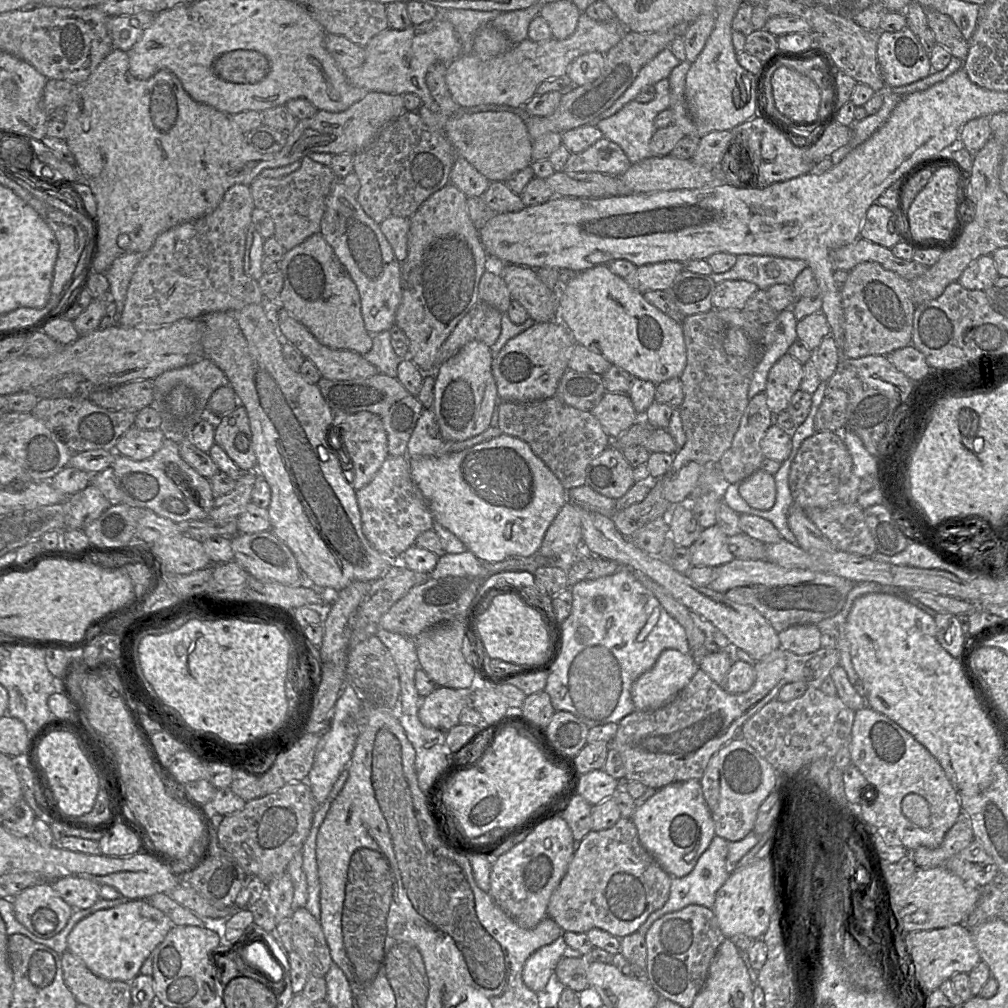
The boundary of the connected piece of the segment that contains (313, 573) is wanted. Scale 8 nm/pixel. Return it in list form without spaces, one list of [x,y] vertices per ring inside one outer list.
[[[264,303],[264,304],[250,304],[250,305],[247,305],[247,306],[245,306],[244,308],[242,308],[240,310],[228,310],[228,311],[224,311],[224,312],[208,313],[208,314],[203,315],[201,320],[202,320],[203,324],[204,324],[204,333],[203,333],[203,336],[201,338],[201,350],[203,352],[203,355],[206,358],[209,358],[210,360],[212,360],[224,372],[224,374],[226,375],[226,377],[229,380],[229,384],[234,389],[234,391],[235,391],[235,393],[236,393],[236,395],[238,397],[239,404],[244,406],[246,408],[246,410],[247,410],[247,414],[248,414],[248,417],[249,417],[249,424],[250,424],[250,428],[251,428],[251,433],[252,433],[253,447],[254,447],[256,458],[257,458],[256,472],[257,472],[257,474],[258,474],[258,476],[260,478],[264,479],[269,484],[269,487],[271,489],[271,500],[270,500],[270,504],[269,504],[269,506],[267,508],[268,512],[269,512],[269,517],[270,517],[270,531],[272,531],[279,539],[281,539],[290,548],[290,550],[292,551],[293,555],[295,556],[295,558],[297,560],[297,563],[298,563],[299,568],[301,569],[301,571],[303,573],[305,573],[308,576],[308,578],[310,580],[312,580],[313,583],[317,587],[320,587],[320,588],[332,588],[332,589],[334,589],[336,591],[340,591],[340,590],[344,589],[345,587],[347,587],[352,582],[355,582],[355,581],[373,582],[376,579],[378,579],[379,577],[381,577],[384,574],[384,572],[386,571],[386,569],[390,566],[390,562],[399,562],[399,561],[389,561],[383,554],[381,554],[379,551],[374,549],[373,546],[369,543],[369,541],[367,540],[367,538],[365,537],[365,535],[364,535],[364,533],[362,531],[361,513],[360,513],[360,509],[359,509],[357,498],[356,498],[356,491],[354,490],[352,485],[347,481],[347,474],[346,474],[346,477],[345,477],[345,471],[342,468],[342,459],[340,460],[340,457],[337,454],[337,452],[328,444],[328,440],[329,440],[329,442],[334,446],[334,448],[336,448],[336,450],[338,452],[344,454],[343,444],[342,444],[341,437],[340,437],[342,435],[340,434],[339,430],[332,430],[332,426],[333,426],[332,423],[334,421],[334,415],[335,414],[331,410],[329,405],[327,404],[326,400],[323,398],[318,385],[308,382],[302,376],[302,374],[300,372],[292,370],[288,366],[288,364],[286,363],[286,361],[284,359],[284,356],[283,356],[283,339],[280,336],[278,328],[276,326],[275,308],[273,308],[273,306],[267,307],[267,303]]]

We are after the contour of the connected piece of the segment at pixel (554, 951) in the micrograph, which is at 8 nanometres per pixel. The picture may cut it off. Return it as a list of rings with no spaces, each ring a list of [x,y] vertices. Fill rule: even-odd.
[[[562,936],[554,942],[536,950],[525,962],[522,978],[534,992],[543,990],[549,978],[555,974],[556,966],[568,947]]]

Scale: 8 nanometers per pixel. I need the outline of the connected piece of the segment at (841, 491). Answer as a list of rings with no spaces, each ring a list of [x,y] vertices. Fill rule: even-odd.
[[[816,432],[805,439],[792,461],[788,484],[794,504],[805,509],[827,508],[831,504],[855,504],[858,499],[860,479],[854,473],[854,465],[846,446],[841,440],[841,432]]]

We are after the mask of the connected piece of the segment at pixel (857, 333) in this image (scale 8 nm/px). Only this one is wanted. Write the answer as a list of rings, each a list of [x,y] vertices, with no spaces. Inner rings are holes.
[[[863,262],[849,271],[841,296],[844,313],[842,358],[885,356],[912,343],[916,306],[910,281],[877,262]]]

